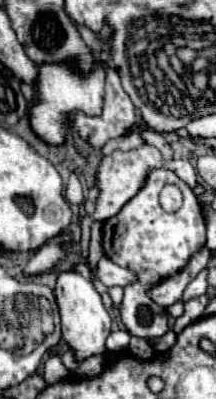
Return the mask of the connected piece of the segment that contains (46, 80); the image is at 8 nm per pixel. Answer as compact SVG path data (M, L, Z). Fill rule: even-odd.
M43 64L39 68L37 76L37 92L41 102L33 108L29 108L31 116L31 128L49 144L63 144L65 136L69 134L69 128L63 126L63 114L71 110L83 110L85 114L99 114L103 106L103 84L105 84L105 70L103 64L99 64L87 78L79 76L71 66L65 64Z

